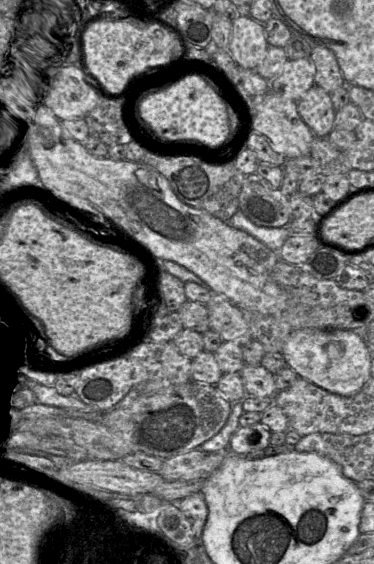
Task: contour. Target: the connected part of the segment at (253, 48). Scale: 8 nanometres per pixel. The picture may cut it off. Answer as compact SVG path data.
M239 16L232 21L228 51L240 68L255 70L268 46L264 24L250 16Z

